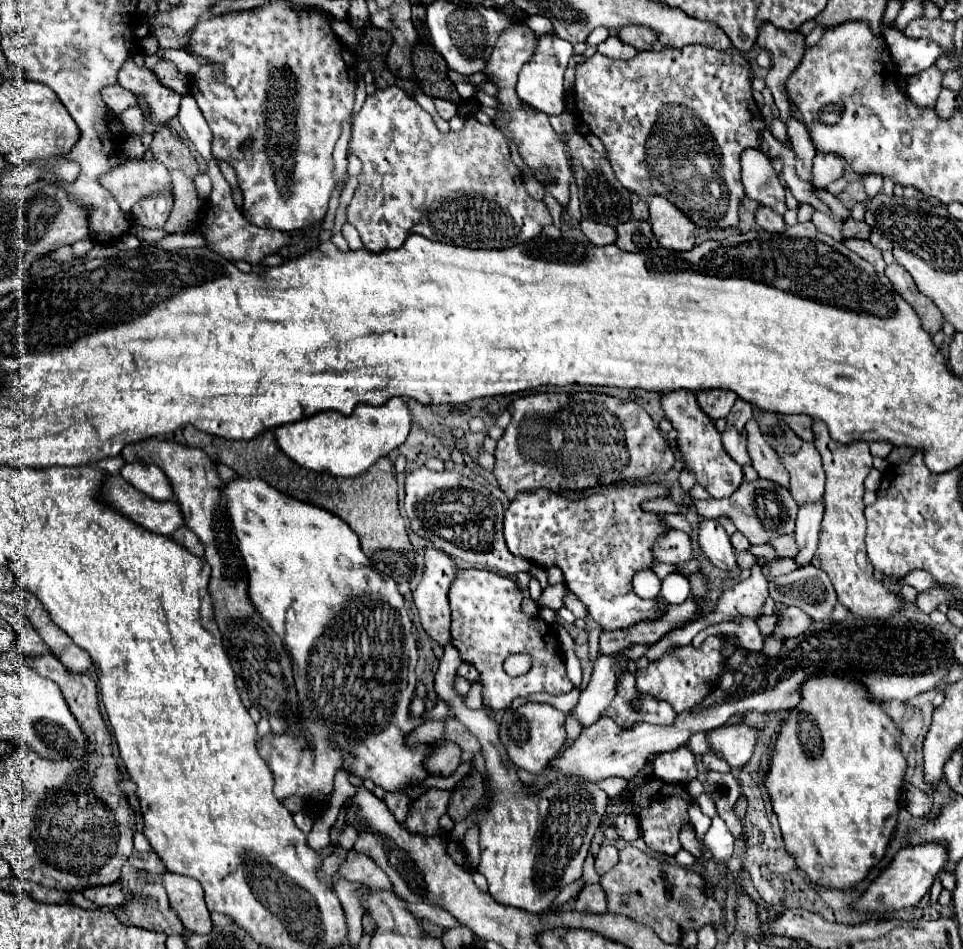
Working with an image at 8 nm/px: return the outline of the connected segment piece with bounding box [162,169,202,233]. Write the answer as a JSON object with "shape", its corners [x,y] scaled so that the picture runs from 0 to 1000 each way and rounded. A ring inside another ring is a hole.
{"shape":[[[187,178],[179,180],[179,197],[181,197],[181,220],[168,241],[172,246],[189,246],[204,237],[210,212],[204,205],[201,191],[193,187]]]}

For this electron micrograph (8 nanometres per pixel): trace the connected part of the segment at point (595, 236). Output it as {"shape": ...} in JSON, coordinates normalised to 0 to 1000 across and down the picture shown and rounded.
{"shape":[[[606,231],[602,235],[604,239],[604,246],[613,252],[613,256],[617,256],[619,260],[629,260],[629,258],[636,258],[640,256],[640,243],[633,239],[633,237],[623,237],[623,235],[617,235],[617,233],[611,233]]]}

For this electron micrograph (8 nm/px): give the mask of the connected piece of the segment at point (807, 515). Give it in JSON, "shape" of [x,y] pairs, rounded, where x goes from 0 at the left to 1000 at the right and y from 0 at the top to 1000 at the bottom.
{"shape":[[[839,530],[833,532],[829,538],[829,547],[827,547],[827,574],[829,574],[829,583],[825,587],[829,597],[837,597],[843,593],[847,576],[849,576],[849,560],[852,560],[852,551],[854,551],[854,541],[856,541],[856,530]]]}

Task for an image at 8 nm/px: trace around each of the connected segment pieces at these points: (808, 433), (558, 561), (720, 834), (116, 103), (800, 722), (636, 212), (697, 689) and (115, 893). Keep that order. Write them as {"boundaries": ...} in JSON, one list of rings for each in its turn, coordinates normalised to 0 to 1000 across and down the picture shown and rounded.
{"boundaries":[[[[810,437],[820,450],[822,454],[835,463],[835,465],[843,465],[845,463],[845,456],[843,456],[843,439],[839,437]]],[[[663,509],[636,513],[631,519],[592,528],[571,517],[540,519],[523,543],[525,574],[561,597],[577,595],[586,604],[588,619],[609,638],[611,648],[629,665],[650,663],[669,652],[683,652],[679,633],[665,631],[656,621],[660,602],[679,593],[677,572],[694,560],[681,541],[665,536],[669,526],[690,524],[692,513]]],[[[746,859],[739,863],[739,869],[737,869],[737,874],[735,874],[733,882],[731,882],[731,888],[737,893],[744,909],[752,911],[758,905],[760,893],[762,893],[762,882],[756,876],[754,867]]],[[[125,90],[110,92],[110,94],[106,96],[106,104],[108,104],[108,109],[110,109],[120,121],[125,121],[127,117],[131,117],[133,113],[141,113],[141,111],[143,111],[141,100],[139,100],[137,96],[131,96],[131,94],[125,92]]],[[[841,711],[841,715],[837,715],[835,722],[831,722],[831,741],[829,741],[829,745],[818,749],[818,758],[810,764],[810,772],[806,777],[804,791],[800,796],[795,831],[798,831],[800,844],[802,844],[802,852],[808,861],[816,895],[822,901],[827,901],[829,914],[841,924],[841,928],[849,928],[862,937],[883,937],[885,933],[895,928],[899,924],[901,916],[918,903],[924,880],[930,871],[933,840],[935,840],[935,834],[939,827],[939,812],[941,812],[941,800],[935,791],[933,781],[935,781],[935,768],[924,758],[924,753],[918,751],[914,741],[901,737],[901,728],[897,728],[897,724],[893,724],[893,720],[885,720],[885,715],[872,715],[872,711]]],[[[656,203],[656,229],[673,233],[673,212]]],[[[741,669],[741,671],[733,671],[733,675],[725,684],[719,680],[696,684],[690,692],[675,697],[673,703],[660,707],[663,728],[679,732],[685,739],[694,739],[702,751],[708,751],[708,749],[725,743],[739,728],[739,724],[746,722],[748,709],[754,703],[754,690],[750,688],[750,684],[754,680],[764,682],[766,673],[762,669],[756,669],[756,671]]],[[[116,930],[116,933],[108,933],[108,935],[91,935],[85,939],[85,943],[89,947],[93,947],[96,952],[100,952],[102,956],[110,956],[110,954],[125,954],[129,949],[129,941],[125,937],[125,930]]]]}

